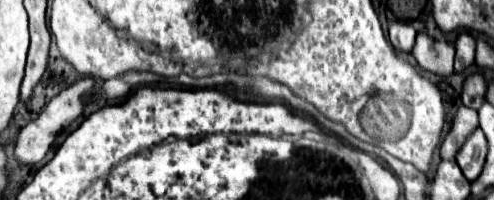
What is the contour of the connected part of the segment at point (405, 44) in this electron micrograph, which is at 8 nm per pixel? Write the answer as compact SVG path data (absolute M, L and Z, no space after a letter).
M393 21L391 27L389 27L391 45L393 45L397 51L403 51L403 53L411 53L413 45L415 45L415 35L417 35L417 31L415 31L409 23Z

